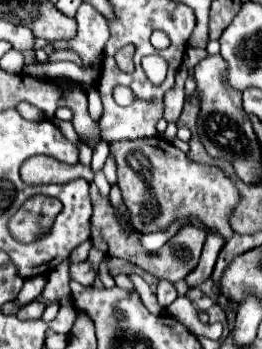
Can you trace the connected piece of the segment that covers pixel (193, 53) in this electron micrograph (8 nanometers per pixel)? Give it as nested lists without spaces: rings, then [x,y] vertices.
[[[189,48],[187,52],[185,52],[185,60],[183,60],[183,64],[189,68],[189,72],[203,60],[203,58],[207,58],[209,54],[207,54],[207,50],[205,48]]]

